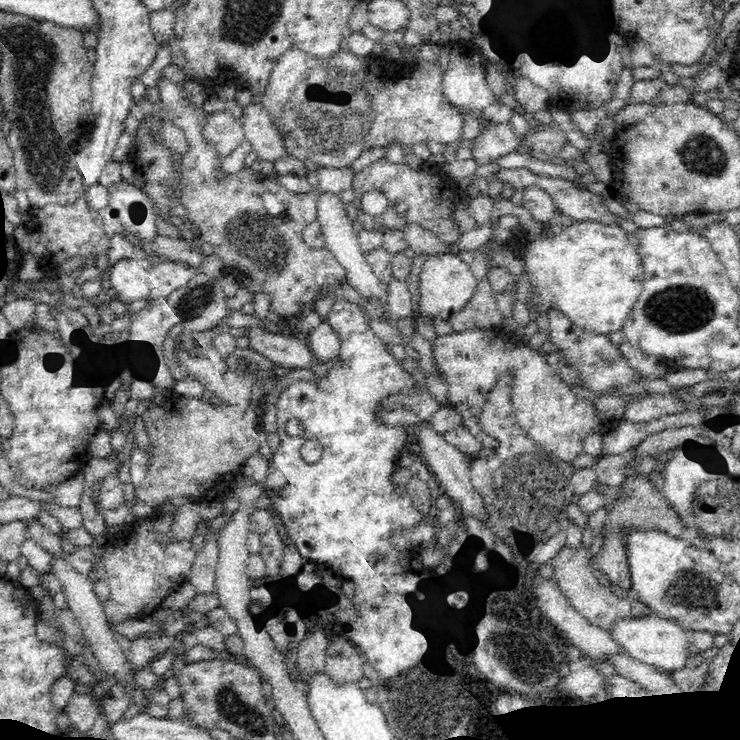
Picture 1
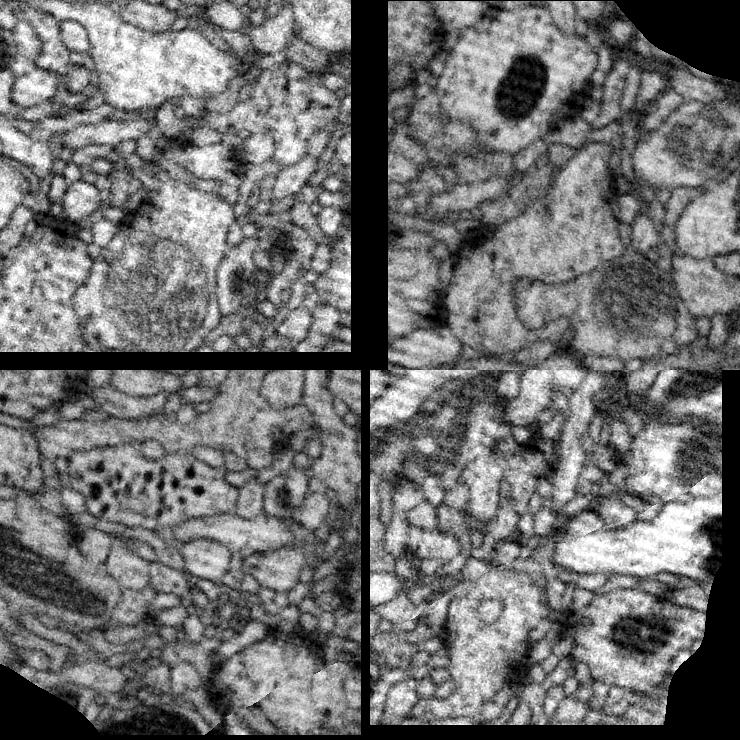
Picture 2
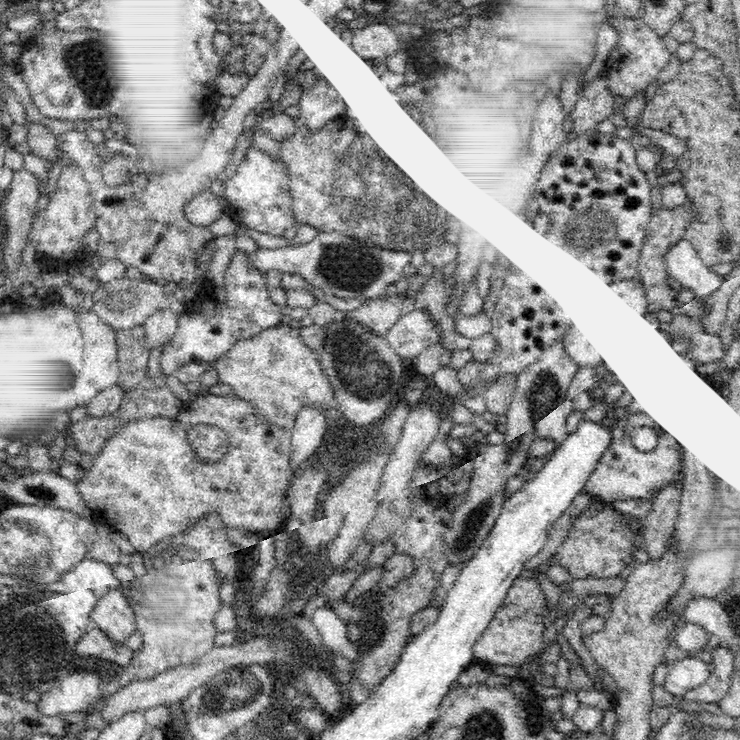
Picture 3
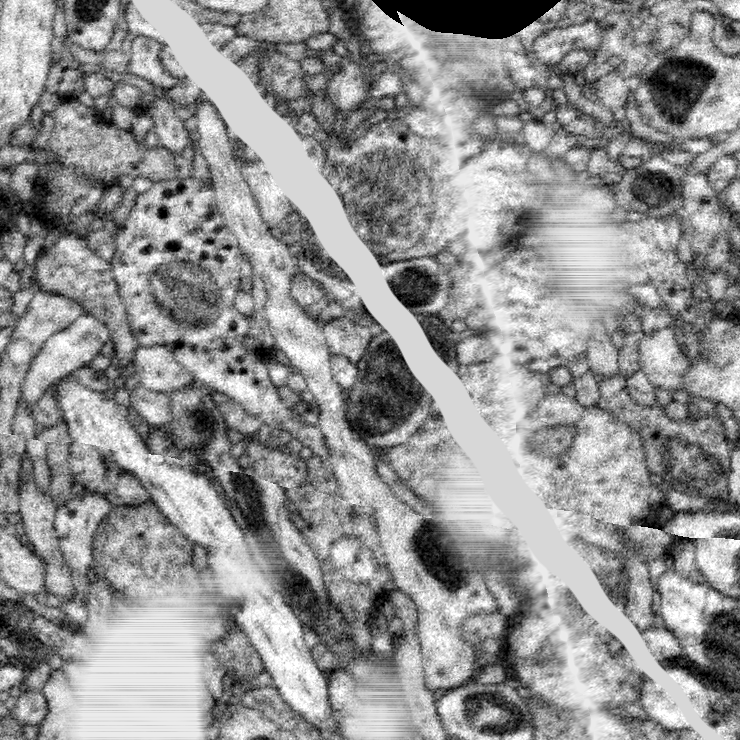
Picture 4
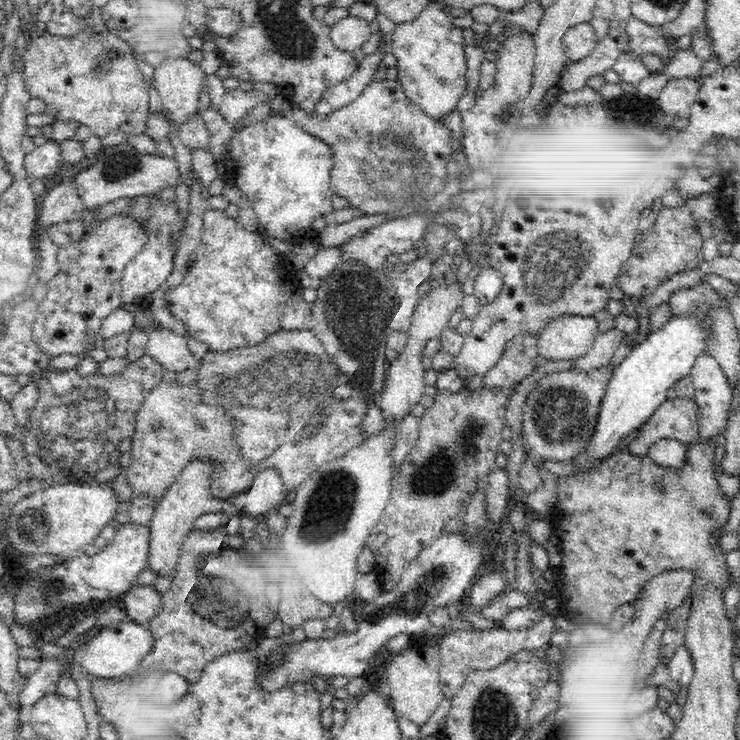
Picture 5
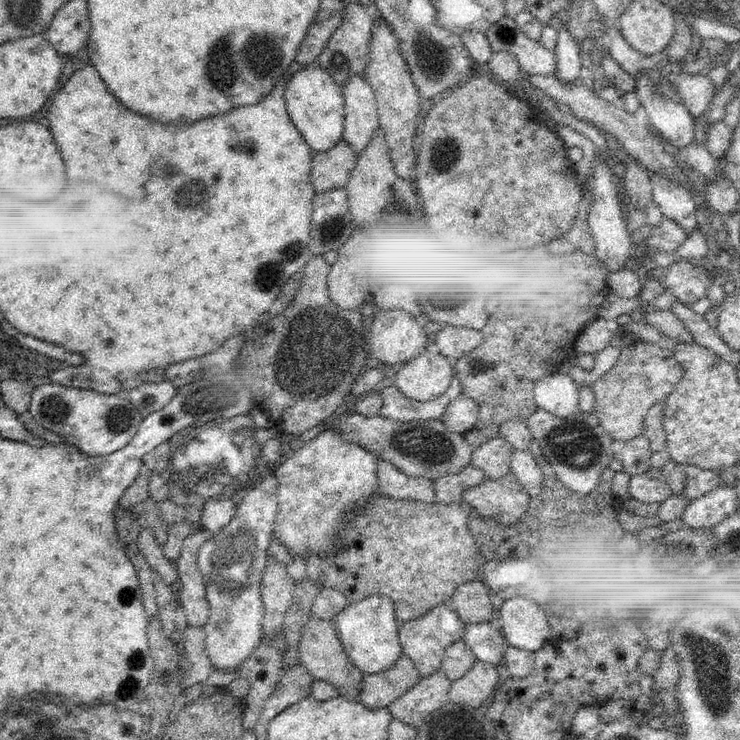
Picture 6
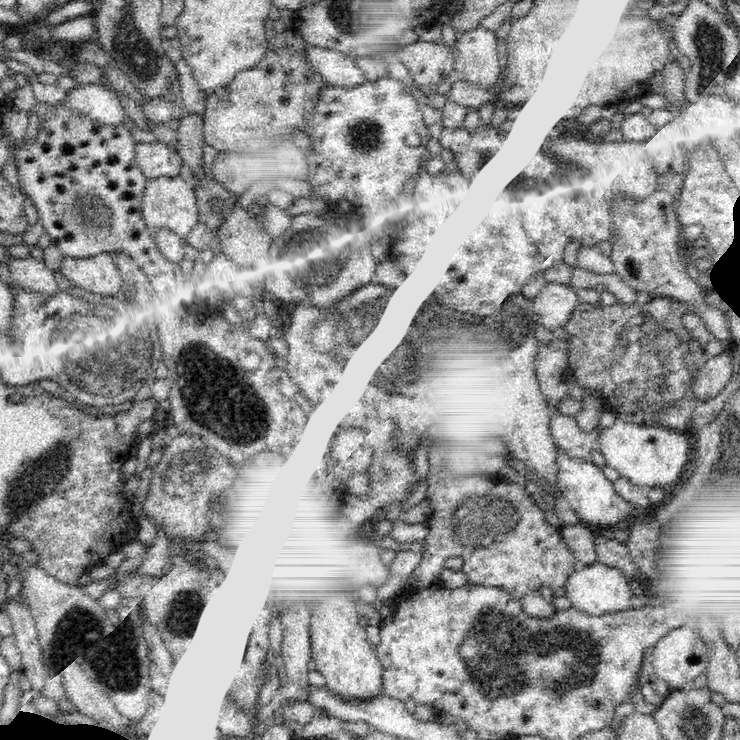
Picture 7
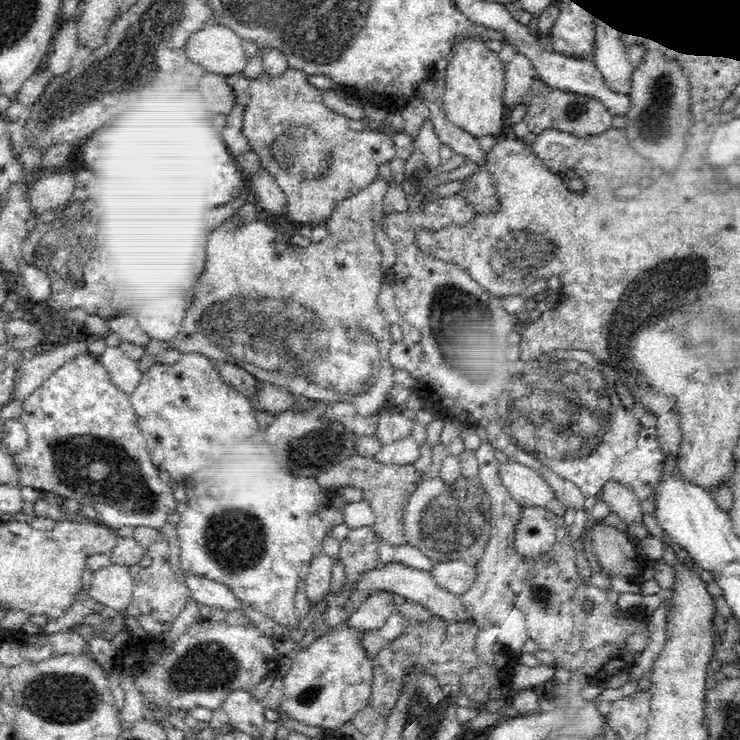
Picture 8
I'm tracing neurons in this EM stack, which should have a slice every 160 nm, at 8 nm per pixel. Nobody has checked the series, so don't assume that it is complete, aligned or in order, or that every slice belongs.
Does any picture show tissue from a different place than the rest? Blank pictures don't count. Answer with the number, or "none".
6

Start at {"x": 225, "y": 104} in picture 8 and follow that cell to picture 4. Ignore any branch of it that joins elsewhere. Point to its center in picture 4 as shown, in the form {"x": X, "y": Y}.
{"x": 655, "y": 646}

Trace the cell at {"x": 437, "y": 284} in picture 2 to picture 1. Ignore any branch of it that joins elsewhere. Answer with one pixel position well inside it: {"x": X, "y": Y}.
{"x": 446, "y": 284}

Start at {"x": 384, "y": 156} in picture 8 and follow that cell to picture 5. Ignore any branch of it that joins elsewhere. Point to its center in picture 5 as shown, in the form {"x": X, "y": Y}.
{"x": 212, "y": 603}

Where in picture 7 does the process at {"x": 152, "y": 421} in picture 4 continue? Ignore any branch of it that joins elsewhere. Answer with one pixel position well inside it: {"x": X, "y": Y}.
{"x": 33, "y": 273}

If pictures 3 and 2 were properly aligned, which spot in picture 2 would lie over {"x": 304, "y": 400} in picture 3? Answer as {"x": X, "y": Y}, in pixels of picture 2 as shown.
{"x": 420, "y": 332}

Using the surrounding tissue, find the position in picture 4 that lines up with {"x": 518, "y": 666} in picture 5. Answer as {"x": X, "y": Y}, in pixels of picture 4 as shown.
{"x": 243, "y": 704}

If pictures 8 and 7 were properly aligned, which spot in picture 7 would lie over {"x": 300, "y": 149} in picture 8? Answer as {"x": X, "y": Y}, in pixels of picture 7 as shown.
{"x": 474, "y": 511}

